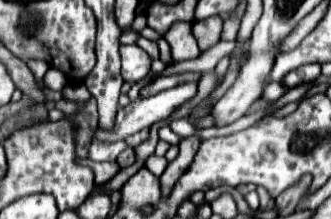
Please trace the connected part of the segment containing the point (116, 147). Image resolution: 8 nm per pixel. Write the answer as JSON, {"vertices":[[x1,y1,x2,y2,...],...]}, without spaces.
{"vertices":[[118,142,118,144,90,144,90,152,88,158,96,160,96,162,116,162,120,152,126,150,126,142]]}

